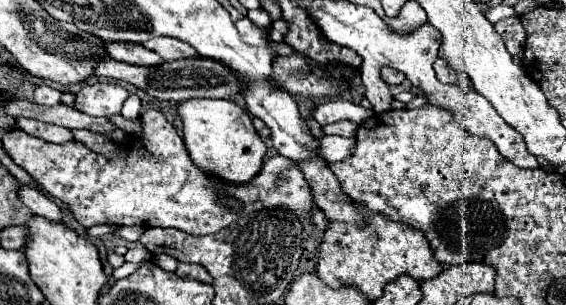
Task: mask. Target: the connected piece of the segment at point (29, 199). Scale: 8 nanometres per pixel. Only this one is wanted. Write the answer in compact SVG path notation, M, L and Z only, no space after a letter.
M20 186L20 200L38 216L48 218L52 222L62 222L62 210L56 206L56 202L52 202L48 196L44 196L42 192L30 188L30 186Z

